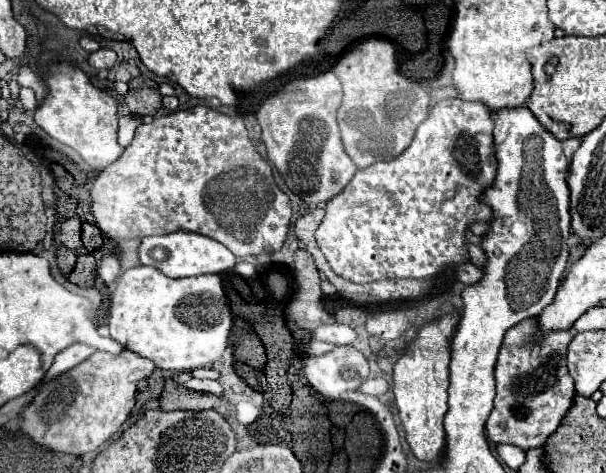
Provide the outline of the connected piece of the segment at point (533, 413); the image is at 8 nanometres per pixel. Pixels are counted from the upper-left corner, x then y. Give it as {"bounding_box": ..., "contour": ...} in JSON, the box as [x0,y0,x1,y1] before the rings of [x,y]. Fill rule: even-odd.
{"bounding_box":[487,319,575,449],"contour":[[[525,319],[507,331],[499,359],[495,365],[497,397],[495,407],[487,419],[487,437],[493,443],[511,443],[521,449],[539,447],[559,427],[563,415],[573,403],[575,385],[569,375],[565,355],[567,345],[573,339],[573,329],[559,331],[541,339],[541,343],[521,345],[533,333],[535,319]]]}

